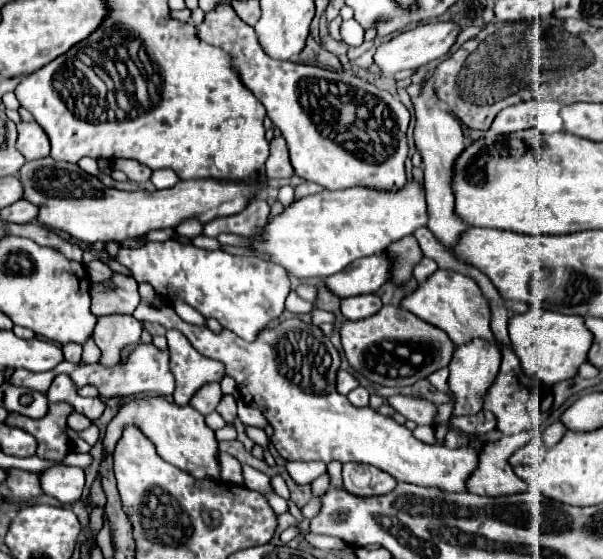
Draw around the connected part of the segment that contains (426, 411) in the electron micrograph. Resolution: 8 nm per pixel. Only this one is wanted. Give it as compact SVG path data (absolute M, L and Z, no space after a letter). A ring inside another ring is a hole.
M390 396L390 406L400 412L402 416L406 416L406 420L412 420L416 424L424 424L424 426L434 426L436 422L436 414L438 408L428 402L428 400L418 400L412 396Z

